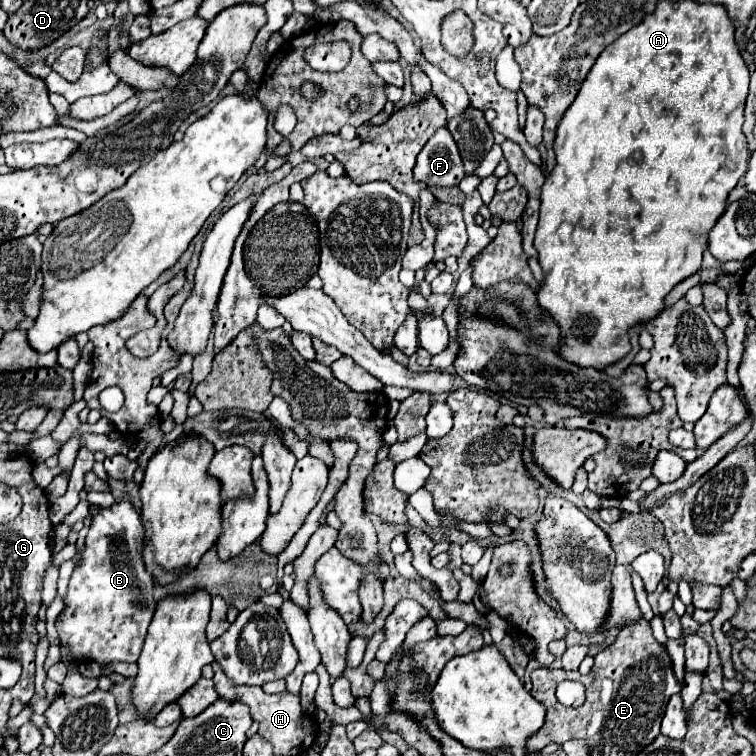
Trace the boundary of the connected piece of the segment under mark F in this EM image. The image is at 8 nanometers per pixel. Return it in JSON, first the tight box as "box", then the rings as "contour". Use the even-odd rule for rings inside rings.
{"box":[414,127,464,187],"contour":[[[442,127],[424,145],[414,167],[414,181],[428,187],[458,187],[464,179],[462,159],[452,133]]]}

